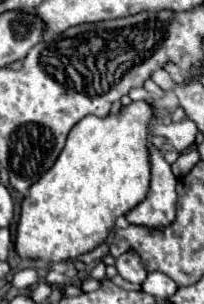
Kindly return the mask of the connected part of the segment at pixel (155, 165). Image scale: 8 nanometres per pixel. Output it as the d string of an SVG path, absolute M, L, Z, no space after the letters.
M150 144L150 190L148 196L136 204L126 220L130 224L142 224L148 228L164 228L176 216L178 179L172 174L172 166L164 160L164 154Z

